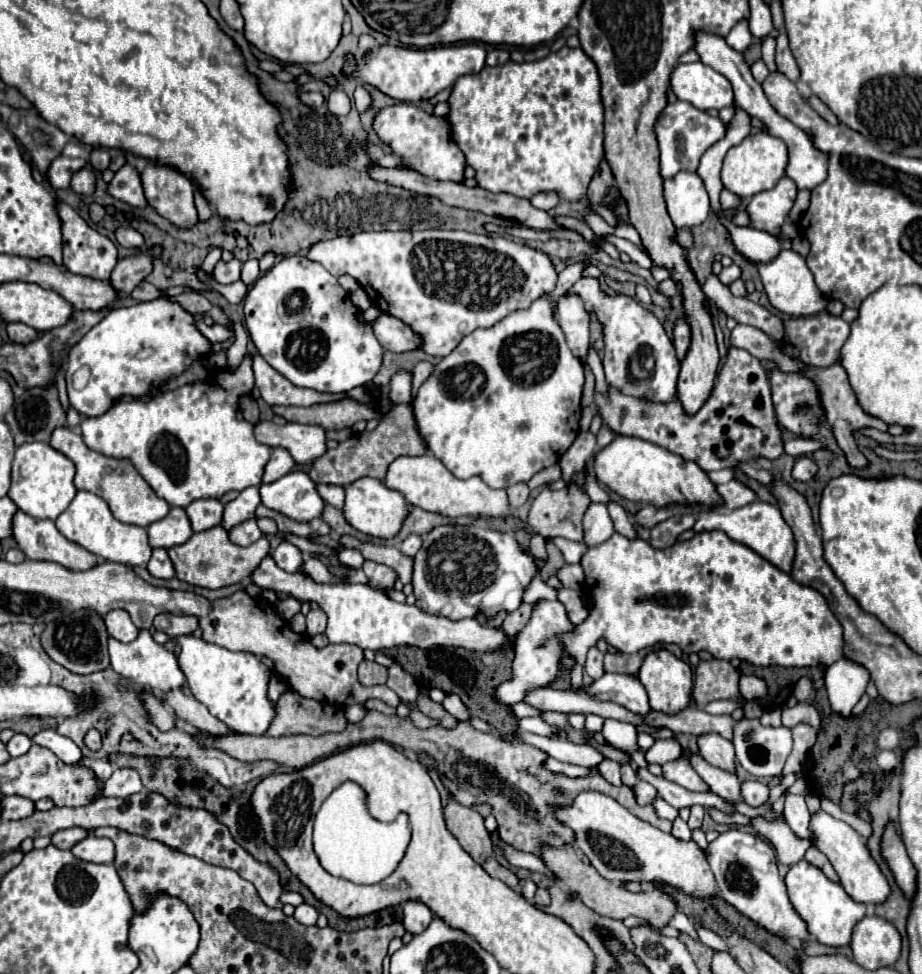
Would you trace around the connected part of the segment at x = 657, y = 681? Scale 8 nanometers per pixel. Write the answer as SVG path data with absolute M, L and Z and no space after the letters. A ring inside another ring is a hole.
M669 650L649 652L639 668L639 680L649 694L653 710L675 714L689 704L693 686L691 666Z

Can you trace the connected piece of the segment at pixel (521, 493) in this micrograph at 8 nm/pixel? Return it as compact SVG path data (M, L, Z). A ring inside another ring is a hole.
M523 482L521 484L513 484L513 486L507 488L507 496L509 496L509 504L513 508L519 508L521 504L525 504L525 500L529 496L529 488Z

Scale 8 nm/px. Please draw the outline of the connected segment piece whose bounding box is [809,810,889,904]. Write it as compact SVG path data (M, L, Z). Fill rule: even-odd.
M817 810L815 814L811 814L811 822L809 822L809 830L811 830L811 844L823 852L829 862L833 864L839 882L843 886L843 890L857 902L885 902L889 896L889 884L881 872L881 868L877 866L877 862L871 858L865 840L845 822L835 820L833 816L829 816L823 810Z

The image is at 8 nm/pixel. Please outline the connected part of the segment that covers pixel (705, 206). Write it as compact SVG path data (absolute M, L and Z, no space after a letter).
M681 172L663 182L669 216L677 228L693 228L705 222L711 204L703 180L695 172Z

